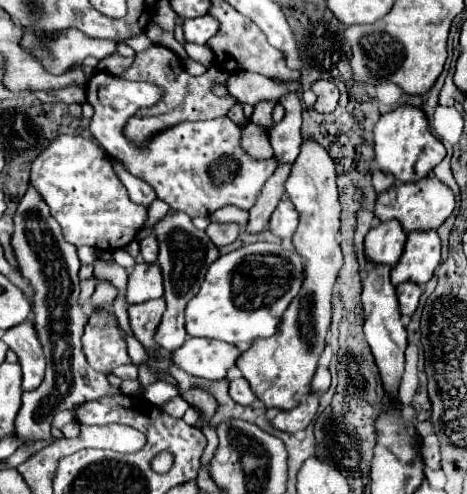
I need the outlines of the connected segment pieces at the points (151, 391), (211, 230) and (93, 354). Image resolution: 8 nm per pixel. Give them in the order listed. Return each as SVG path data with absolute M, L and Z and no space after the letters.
M157 381L146 388L143 397L154 406L161 407L173 397L178 396L178 389L165 381Z
M211 222L206 229L206 234L218 248L234 243L238 233L240 233L240 227L234 223L220 225L220 223Z
M94 313L86 323L82 347L90 367L106 375L112 367L130 363L126 343L120 337L120 329L114 325L114 315Z

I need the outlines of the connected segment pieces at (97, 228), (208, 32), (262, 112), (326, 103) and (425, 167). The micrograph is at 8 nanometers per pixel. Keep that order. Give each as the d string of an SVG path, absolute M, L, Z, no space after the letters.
M58 135L32 163L30 183L50 207L68 243L114 251L126 247L146 221L146 207L130 201L126 187L114 177L106 151L82 135Z
M212 15L184 19L184 37L190 43L204 45L212 35L218 33L218 29L220 29L220 23Z
M272 99L272 101L260 101L256 107L254 107L254 113L250 117L252 123L264 127L264 129L270 129L272 125L272 111L274 107L278 105L278 99Z
M324 79L322 81L316 81L312 85L312 91L318 97L316 103L314 103L314 109L318 113L332 113L336 109L340 93L338 93L338 87L332 81L324 81Z
M402 105L394 111L380 117L374 127L374 153L376 163L384 171L392 173L400 181L418 181L426 177L446 155L444 145L434 137L428 125L428 117L424 109L414 105Z

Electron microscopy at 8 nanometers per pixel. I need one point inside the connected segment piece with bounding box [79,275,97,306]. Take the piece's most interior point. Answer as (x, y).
(87, 286)

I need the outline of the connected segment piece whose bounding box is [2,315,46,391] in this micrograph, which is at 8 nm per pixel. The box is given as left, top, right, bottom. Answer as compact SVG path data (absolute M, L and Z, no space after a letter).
M32 315L20 323L18 327L12 327L4 331L2 341L20 357L22 365L22 391L34 391L44 381L44 351L32 321Z

